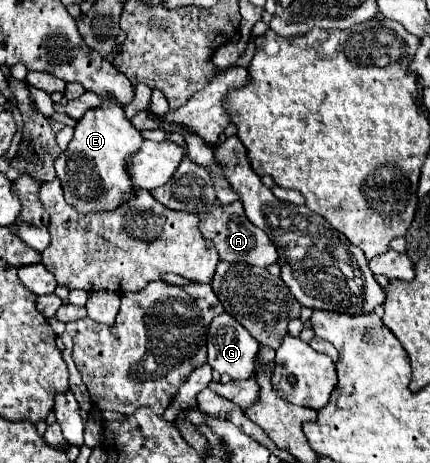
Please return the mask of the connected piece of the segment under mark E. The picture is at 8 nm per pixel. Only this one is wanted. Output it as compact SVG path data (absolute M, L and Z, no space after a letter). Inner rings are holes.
M105 98L101 106L85 112L75 126L67 150L55 160L55 172L61 180L67 204L79 208L79 212L103 212L129 200L133 196L133 184L127 180L123 160L131 156L141 142L141 132L125 118L125 108L119 102Z

